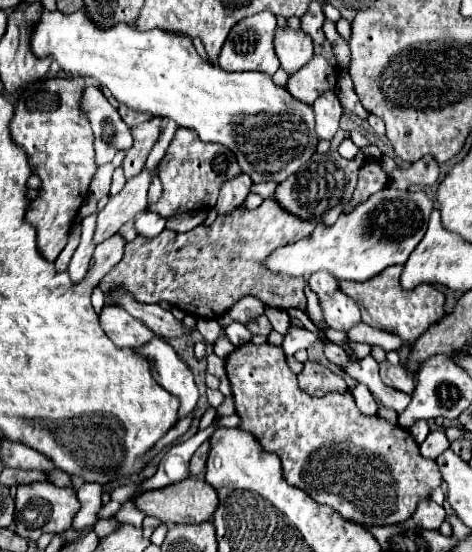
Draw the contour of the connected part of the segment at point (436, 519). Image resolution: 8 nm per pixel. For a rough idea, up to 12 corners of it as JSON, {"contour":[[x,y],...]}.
{"contour":[[423,499],[413,521],[423,529],[439,529],[445,509],[431,499]]}

